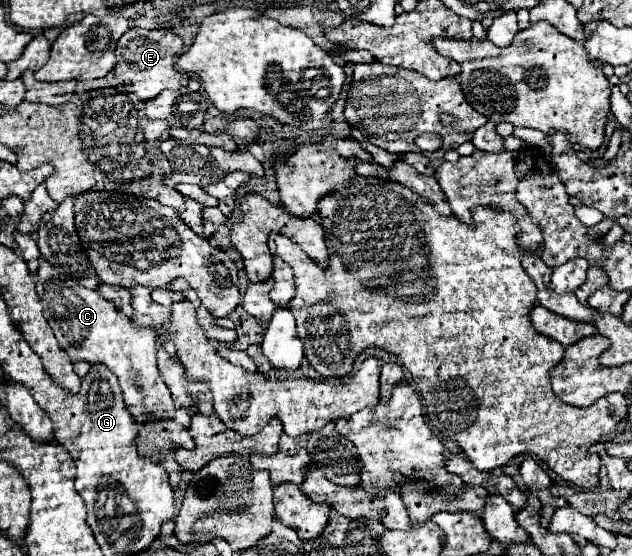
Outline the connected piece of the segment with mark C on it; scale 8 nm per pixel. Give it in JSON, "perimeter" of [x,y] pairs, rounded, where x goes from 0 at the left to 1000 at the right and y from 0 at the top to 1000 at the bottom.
{"perimeter":[[[62,464],[55,500],[68,565],[84,590],[90,615],[109,633],[112,647],[138,647],[144,655],[163,651],[188,680],[198,730],[217,759],[226,759],[233,748],[274,752],[277,723],[248,662],[245,594],[236,586],[214,586],[214,579],[176,540],[166,540],[153,522],[141,522],[116,500],[93,496],[93,489],[68,464]]]}

